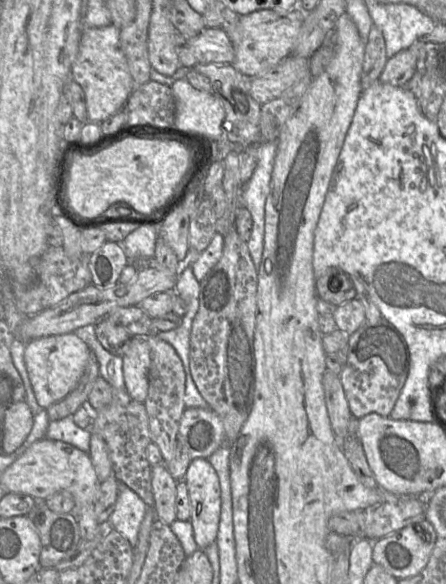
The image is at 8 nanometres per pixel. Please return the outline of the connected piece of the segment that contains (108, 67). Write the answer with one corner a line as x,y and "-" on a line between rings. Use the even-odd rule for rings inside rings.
113,24
104,27
83,27
71,78
83,89
88,122
101,123
125,106
133,92
132,77
120,47
120,29

